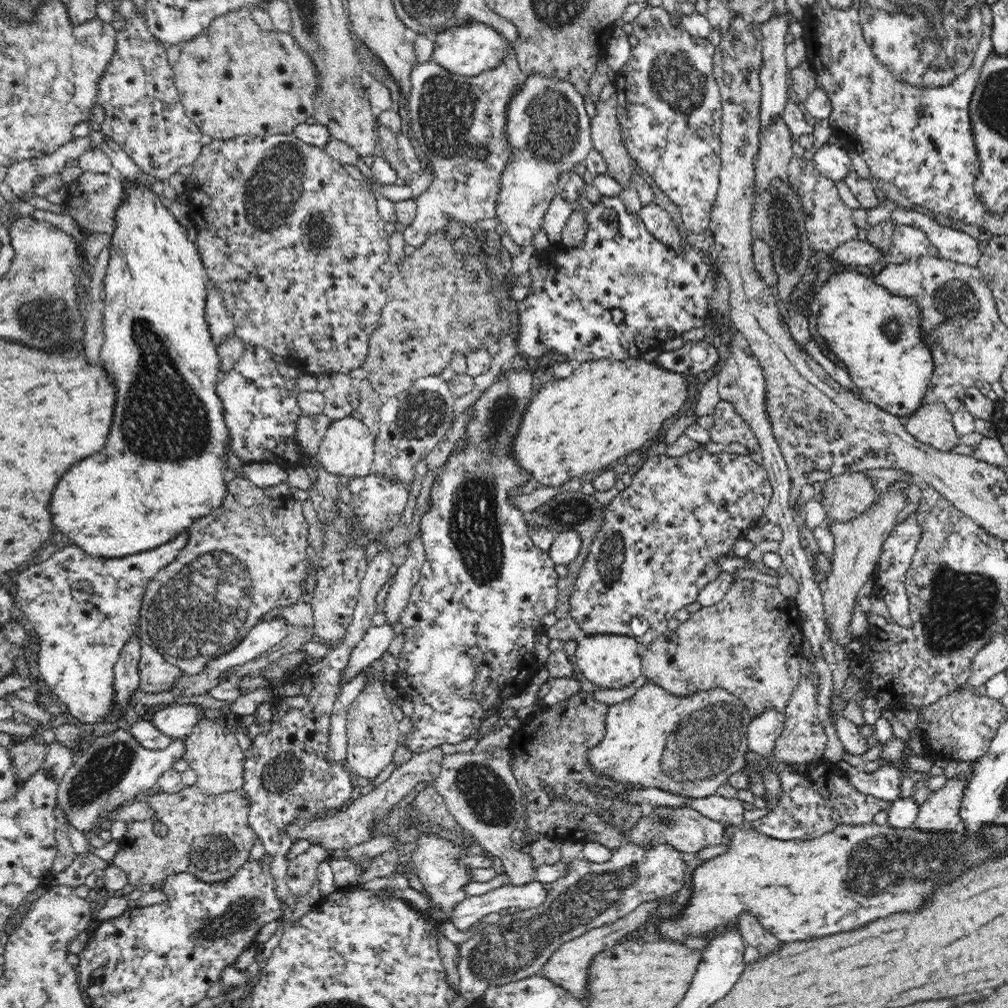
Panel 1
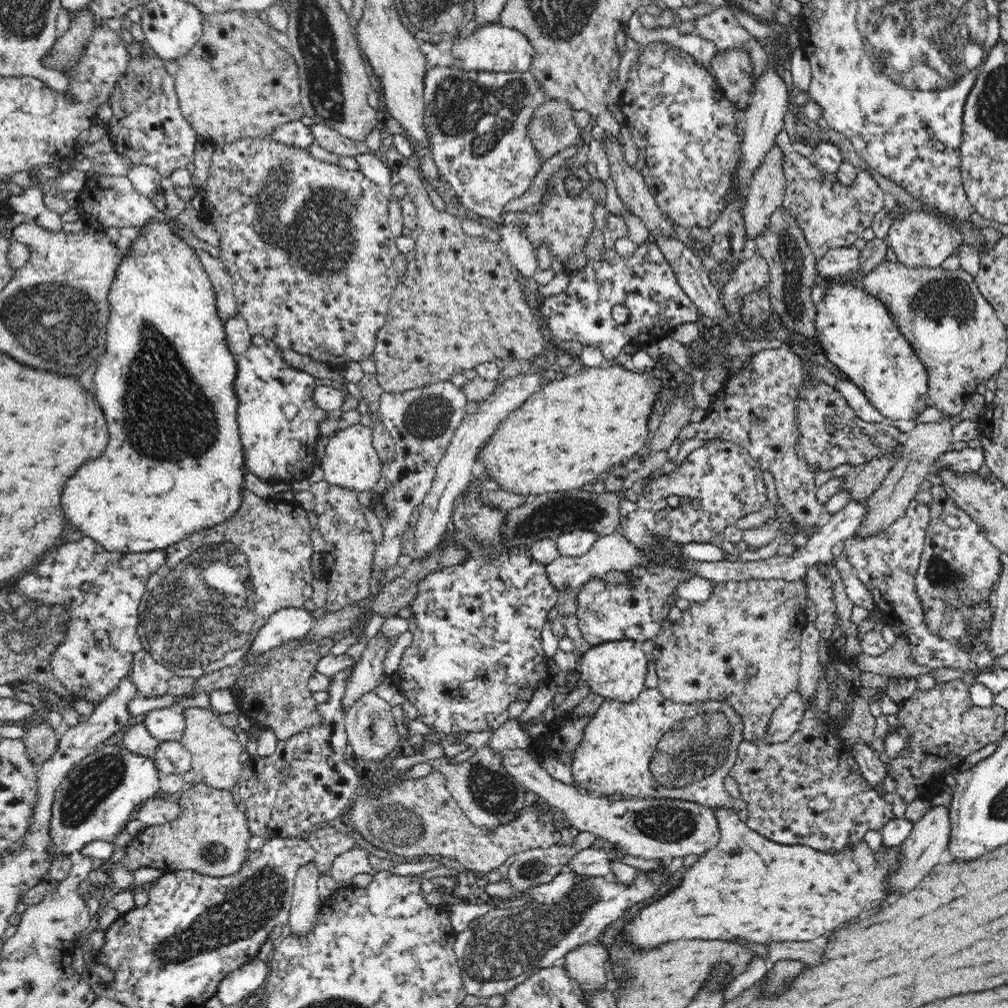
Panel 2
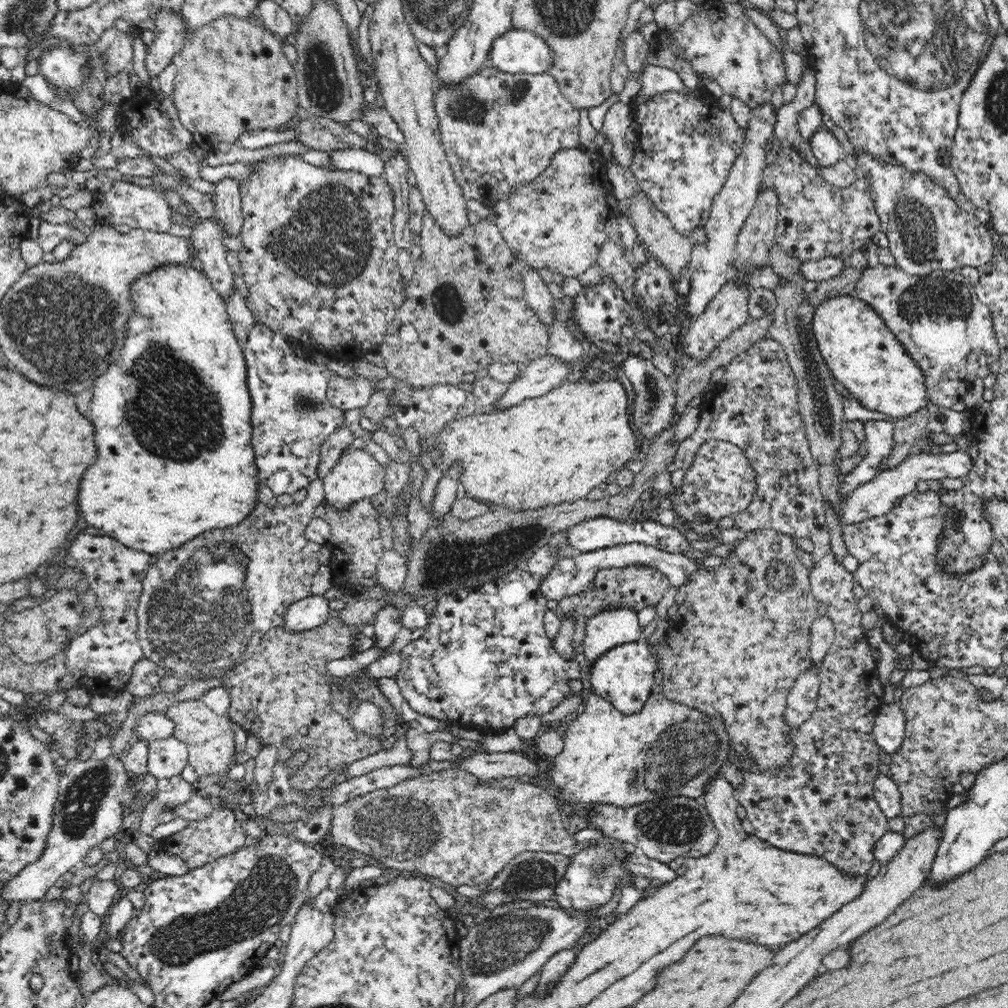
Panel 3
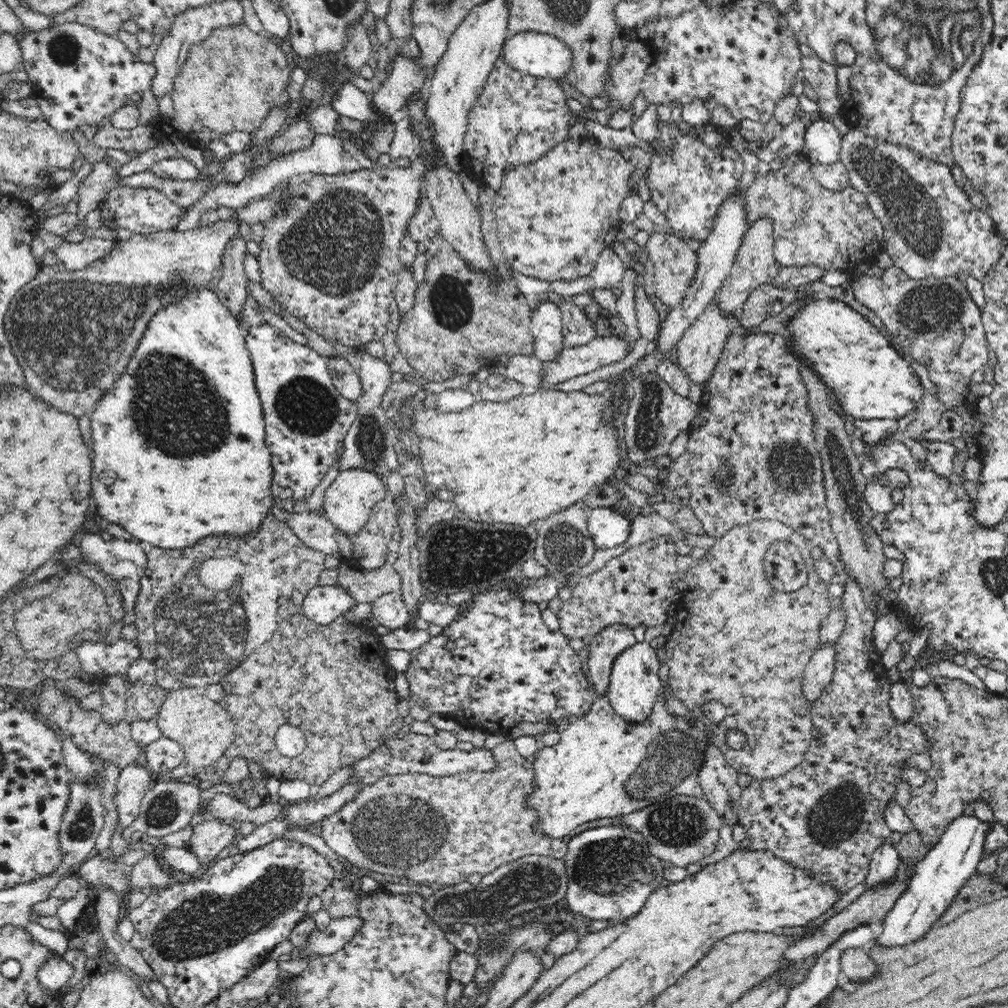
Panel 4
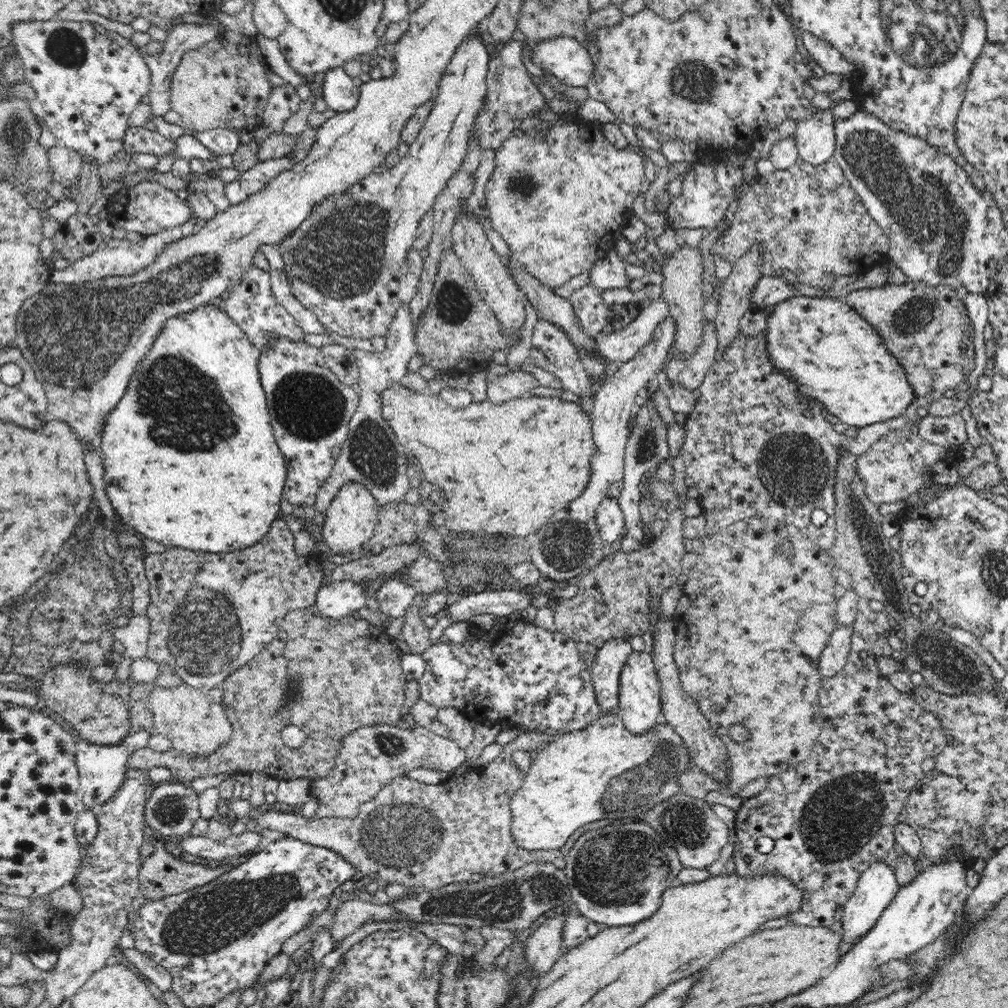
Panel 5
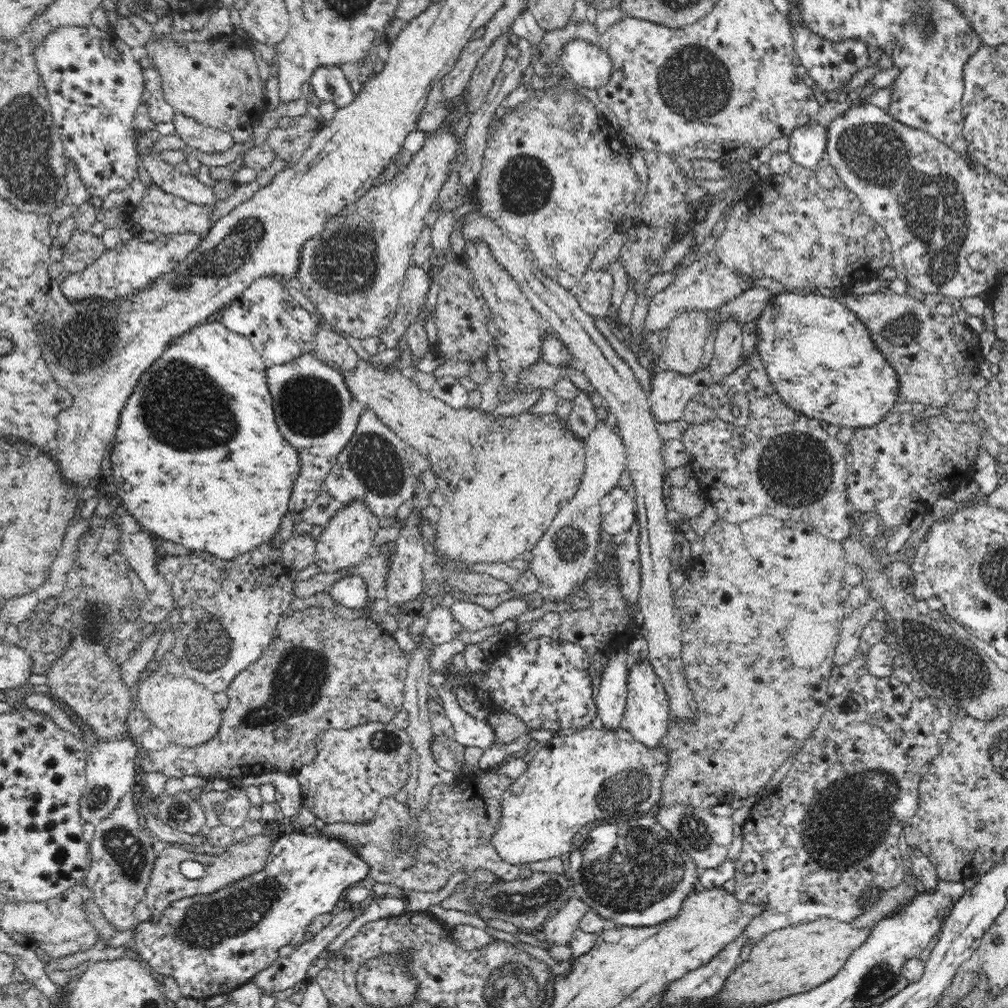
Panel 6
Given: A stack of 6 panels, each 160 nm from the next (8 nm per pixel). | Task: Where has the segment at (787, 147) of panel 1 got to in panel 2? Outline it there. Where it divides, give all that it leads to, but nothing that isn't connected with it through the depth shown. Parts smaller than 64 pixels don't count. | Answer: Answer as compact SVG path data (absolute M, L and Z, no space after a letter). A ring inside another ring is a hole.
M777 144L766 154L762 166L755 170L745 200L740 208L744 220L746 240L760 236L770 228L772 214L783 203L786 179L783 168L784 153Z

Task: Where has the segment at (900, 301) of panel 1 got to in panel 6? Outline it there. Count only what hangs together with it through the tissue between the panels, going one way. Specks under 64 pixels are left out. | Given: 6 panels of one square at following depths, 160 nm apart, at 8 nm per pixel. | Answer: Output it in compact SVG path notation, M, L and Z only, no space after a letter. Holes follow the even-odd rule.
M782 291L770 298L756 322L755 352L782 401L804 417L858 429L878 424L898 398L898 376L870 338L866 325L842 300L816 293Z

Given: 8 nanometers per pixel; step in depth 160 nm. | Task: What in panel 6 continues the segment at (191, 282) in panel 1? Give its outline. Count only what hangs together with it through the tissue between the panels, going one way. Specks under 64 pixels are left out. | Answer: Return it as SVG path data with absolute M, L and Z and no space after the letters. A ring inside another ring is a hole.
M218 319L199 324L186 334L175 338L167 346L164 354L140 378L126 406L122 409L110 460L113 464L114 478L118 480L118 496L122 498L129 514L134 516L146 530L174 544L182 544L195 552L210 552L214 557L224 560L232 560L261 544L268 543L278 532L282 518L289 511L288 500L301 471L301 460L299 452L294 450L294 446L279 431L273 409L273 398L266 378L268 365L248 338L228 330Z

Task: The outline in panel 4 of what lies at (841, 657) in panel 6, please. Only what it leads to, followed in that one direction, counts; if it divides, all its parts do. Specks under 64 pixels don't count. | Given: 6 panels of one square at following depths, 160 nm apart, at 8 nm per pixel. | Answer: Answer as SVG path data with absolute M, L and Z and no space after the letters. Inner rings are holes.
M824 643L814 651L803 674L803 695L813 704L828 686L835 669L836 643Z

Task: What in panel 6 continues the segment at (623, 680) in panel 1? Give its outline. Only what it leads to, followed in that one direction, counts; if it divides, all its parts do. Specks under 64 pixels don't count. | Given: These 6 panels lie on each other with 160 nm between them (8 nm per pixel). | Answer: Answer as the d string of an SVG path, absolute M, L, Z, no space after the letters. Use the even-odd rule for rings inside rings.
M643 659L630 668L627 680L627 702L620 728L627 730L648 748L662 746L670 728L670 698L650 661Z

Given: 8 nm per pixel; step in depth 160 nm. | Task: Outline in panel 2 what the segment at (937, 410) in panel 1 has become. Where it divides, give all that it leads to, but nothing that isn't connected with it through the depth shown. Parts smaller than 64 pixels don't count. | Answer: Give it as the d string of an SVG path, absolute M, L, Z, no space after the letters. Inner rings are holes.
M956 416L945 421L928 424L916 422L914 428L904 434L902 449L898 454L898 460L894 468L868 498L867 515L859 524L856 532L859 536L870 536L870 534L876 534L876 532L888 528L888 525L906 512L906 508L913 501L916 492L918 492L918 486L926 478L926 475L932 472L932 462L952 448L955 441L953 428L960 421L960 416Z

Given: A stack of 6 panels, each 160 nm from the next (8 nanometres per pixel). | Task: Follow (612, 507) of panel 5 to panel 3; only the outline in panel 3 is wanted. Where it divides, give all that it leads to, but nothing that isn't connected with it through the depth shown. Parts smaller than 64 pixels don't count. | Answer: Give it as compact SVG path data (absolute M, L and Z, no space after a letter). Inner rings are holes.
M594 516L568 530L569 543L582 552L592 552L598 549L610 548L611 546L623 545L626 543L644 543L655 546L657 549L670 553L692 554L688 539L672 526L665 526L656 520L646 521L644 519L635 521L620 521L609 516Z

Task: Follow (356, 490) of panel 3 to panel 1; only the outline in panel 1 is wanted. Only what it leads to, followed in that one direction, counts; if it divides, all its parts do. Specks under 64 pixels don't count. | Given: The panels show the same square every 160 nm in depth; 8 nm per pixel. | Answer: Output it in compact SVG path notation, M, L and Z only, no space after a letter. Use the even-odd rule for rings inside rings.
M348 415L332 421L325 430L324 438L319 446L319 451L313 457L328 473L336 476L347 476L350 479L365 477L374 473L373 460L375 457L375 436L361 420Z

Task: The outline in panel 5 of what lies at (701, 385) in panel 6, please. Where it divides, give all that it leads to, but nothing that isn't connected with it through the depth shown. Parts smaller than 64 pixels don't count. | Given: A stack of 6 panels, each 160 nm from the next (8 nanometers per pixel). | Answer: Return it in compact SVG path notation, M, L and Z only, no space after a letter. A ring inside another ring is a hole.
M706 323L698 350L689 359L675 357L668 361L668 368L663 372L670 385L682 385L689 391L696 390L703 383L708 370L714 366L717 348L714 323Z

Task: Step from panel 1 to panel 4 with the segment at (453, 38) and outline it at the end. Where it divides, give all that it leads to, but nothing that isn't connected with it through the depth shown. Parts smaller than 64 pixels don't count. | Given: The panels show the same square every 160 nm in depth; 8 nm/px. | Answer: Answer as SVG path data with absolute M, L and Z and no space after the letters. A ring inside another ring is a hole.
M534 31L511 34L504 43L502 55L516 70L556 80L564 79L574 60L565 42Z

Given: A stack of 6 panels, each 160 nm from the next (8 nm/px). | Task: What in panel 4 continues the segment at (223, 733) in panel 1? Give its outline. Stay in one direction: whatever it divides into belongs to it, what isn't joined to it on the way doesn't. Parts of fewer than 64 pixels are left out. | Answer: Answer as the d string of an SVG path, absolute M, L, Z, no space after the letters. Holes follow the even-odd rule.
M196 687L168 691L156 720L164 736L168 736L168 728L176 734L174 740L186 748L186 762L196 768L212 764L214 758L220 758L235 739L235 724L230 715L219 703L211 702L204 694L198 694Z

